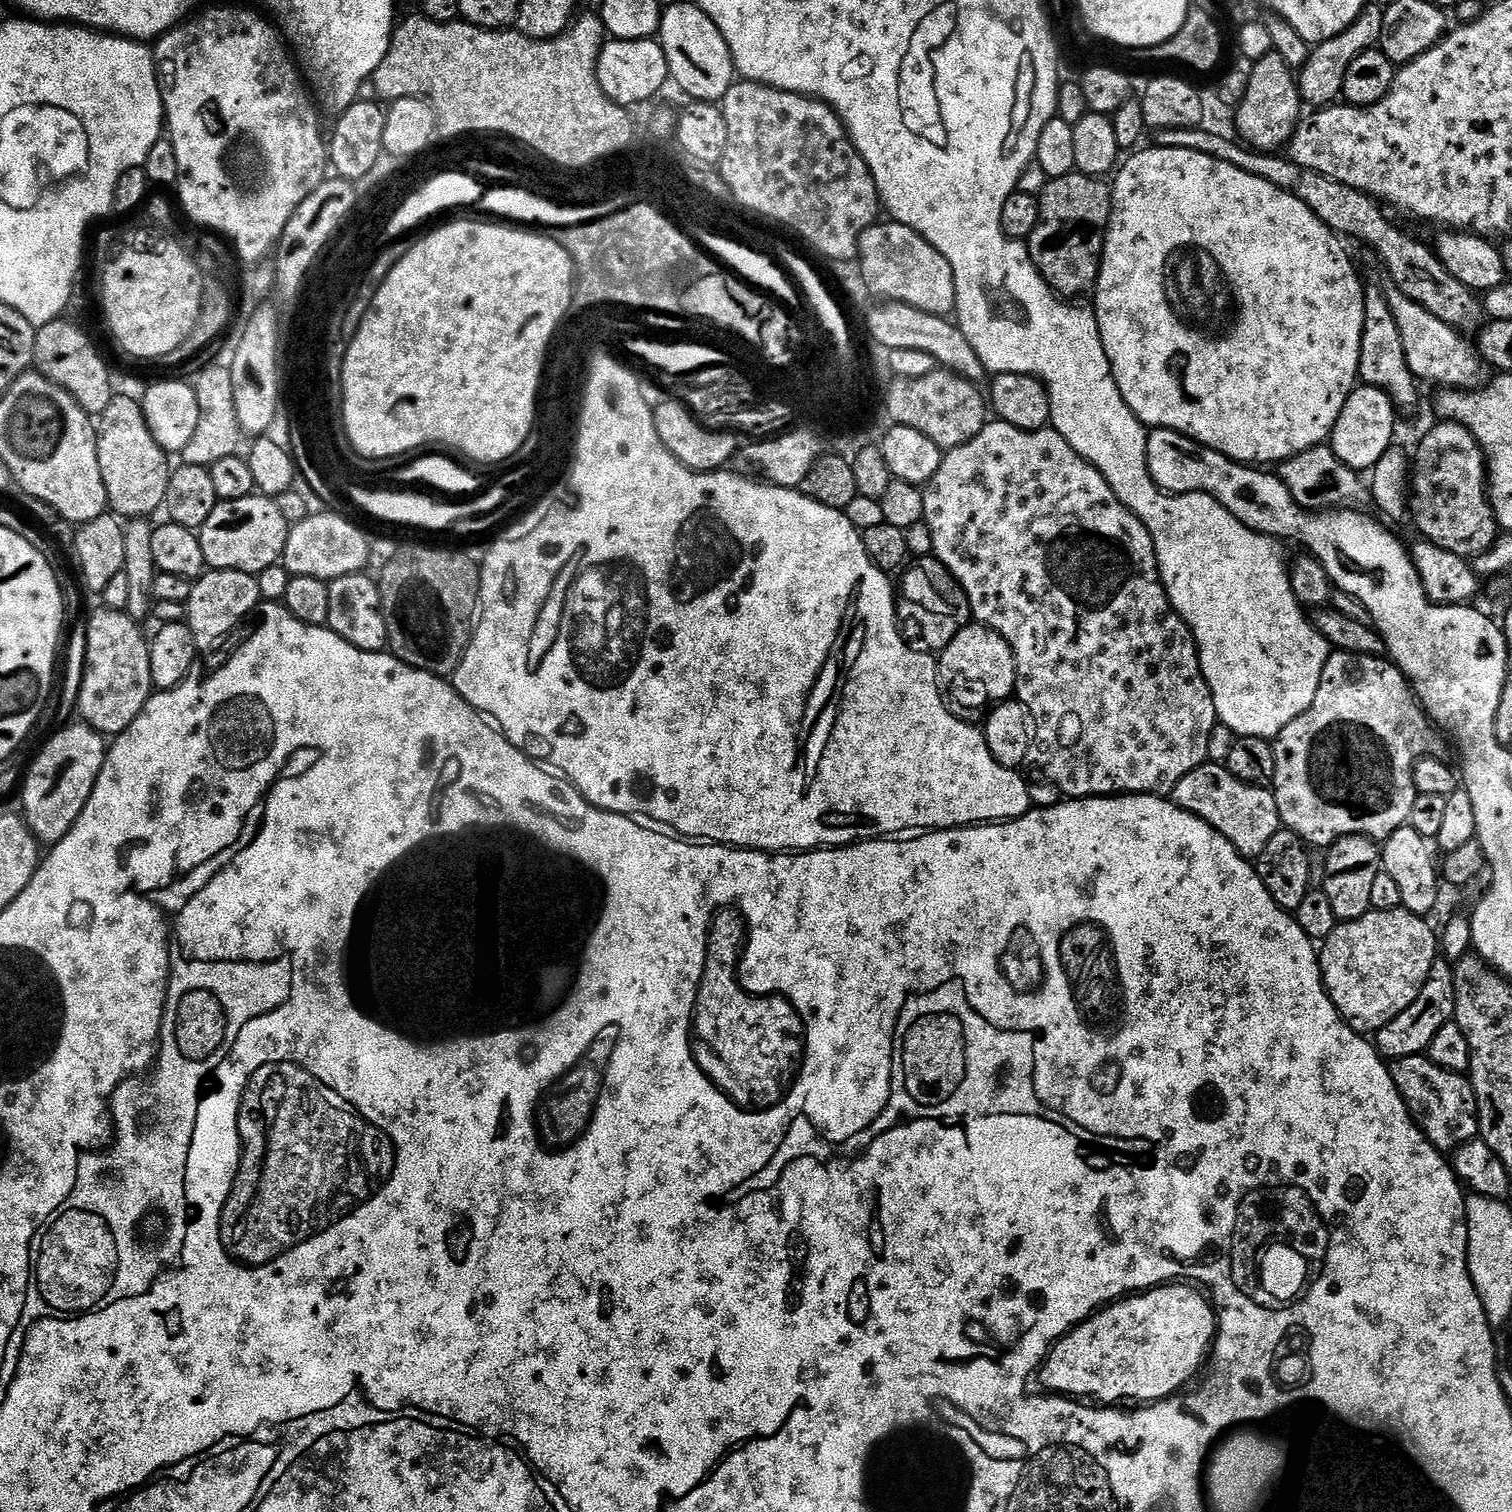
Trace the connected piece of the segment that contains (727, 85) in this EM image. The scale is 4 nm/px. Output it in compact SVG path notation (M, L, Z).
M695 2L667 5L663 9L658 39L666 54L668 75L686 95L696 102L720 102L732 89L738 73L726 38L710 22L710 18Z

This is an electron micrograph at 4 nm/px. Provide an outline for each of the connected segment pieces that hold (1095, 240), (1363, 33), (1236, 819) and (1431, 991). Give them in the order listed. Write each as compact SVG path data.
M1073 174L1049 180L1040 193L1040 217L1036 229L1026 240L1032 265L1061 298L1095 293L1100 273L1100 256L1104 252L1104 233L1112 213L1109 185L1095 176Z
M1369 3L1358 19L1342 34L1338 34L1329 40L1323 40L1309 51L1308 61L1298 72L1298 87L1300 98L1309 109L1319 110L1335 105L1342 96L1342 82L1346 78L1346 70L1358 54L1367 52L1370 48L1379 45L1383 28L1383 16L1381 5Z
M1223 763L1198 765L1172 787L1170 796L1179 808L1204 820L1215 832L1222 834L1222 838L1226 838L1230 846L1245 858L1260 856L1262 850L1266 850L1266 842L1270 842L1282 827L1278 802L1271 787L1259 788L1242 782L1228 772Z
M1438 958L1434 966L1430 966L1430 974L1414 1002L1394 1018L1382 1030L1374 1034L1374 1043L1377 1052L1384 1057L1385 1061L1391 1062L1401 1060L1407 1056L1419 1056L1427 1053L1430 1041L1434 1039L1434 1034L1442 1030L1456 1015L1456 995L1454 994L1454 974L1453 965L1449 961Z

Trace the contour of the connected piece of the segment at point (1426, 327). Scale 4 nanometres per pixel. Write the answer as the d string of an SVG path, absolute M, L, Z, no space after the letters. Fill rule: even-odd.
M1393 291L1391 295L1387 297L1387 302L1392 310L1398 334L1402 336L1402 350L1406 354L1406 362L1417 381L1429 380L1432 384L1440 384L1436 386L1461 390L1471 390L1477 387L1481 383L1482 361L1473 349L1471 352L1460 341L1461 333L1451 328L1446 322L1434 318L1430 310L1418 306L1402 293Z

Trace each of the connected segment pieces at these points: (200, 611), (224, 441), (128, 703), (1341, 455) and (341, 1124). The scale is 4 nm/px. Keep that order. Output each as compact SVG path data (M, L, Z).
M208 570L193 583L188 599L186 623L193 632L197 653L212 652L252 611L262 604L260 582L255 575L238 570Z
M209 363L194 379L196 397L198 398L198 427L194 429L194 438L182 453L183 463L190 466L202 466L211 468L214 462L221 458L230 458L241 451L240 438L242 439L241 426L238 412L234 406L233 383L231 381L230 368L223 368Z
M101 607L92 617L87 617L86 654L84 674L79 681L80 693L76 696L79 719L108 738L125 732L142 714L146 702L154 694L151 676L151 650L149 637L137 621L131 620L127 611L112 611Z
M1357 386L1348 395L1346 406L1342 406L1342 414L1338 414L1338 422L1332 428L1332 435L1330 437L1332 452L1346 466L1357 470L1371 470L1378 462L1378 458L1382 458L1382 454L1386 454L1386 450L1393 447L1393 428L1397 421L1398 413L1392 406L1391 398L1385 392L1380 388Z
M288 1056L264 1060L244 1076L240 1100L236 1100L236 1141L236 1168L232 1168L224 1200L216 1208L216 1244L220 1244L224 1260L240 1272L264 1272L264 1268L280 1264L284 1256L300 1252L304 1244L328 1236L332 1228L340 1228L344 1220L352 1220L356 1212L376 1204L376 1196L396 1180L396 1168L400 1168L396 1136L384 1124L376 1124L360 1104L352 1104L340 1088L320 1080L308 1064L288 1060Z

